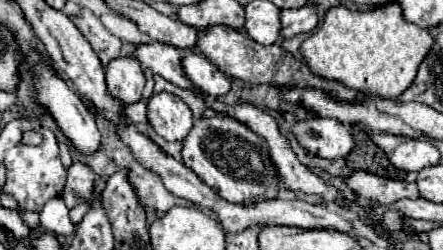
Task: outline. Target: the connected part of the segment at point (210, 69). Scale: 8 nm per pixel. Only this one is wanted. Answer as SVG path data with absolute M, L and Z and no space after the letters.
M202 53L184 55L182 67L186 71L186 77L202 93L208 93L212 97L220 97L232 89L232 79L226 73L218 71L218 67L214 67Z

